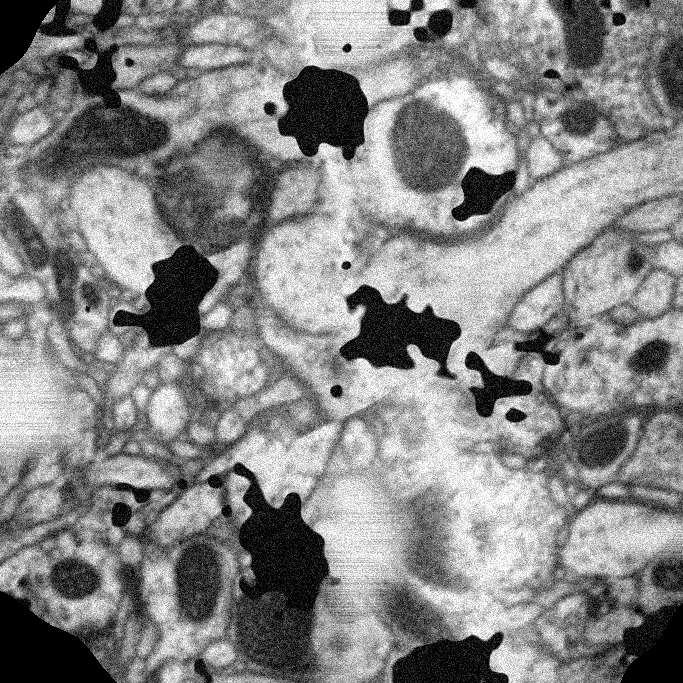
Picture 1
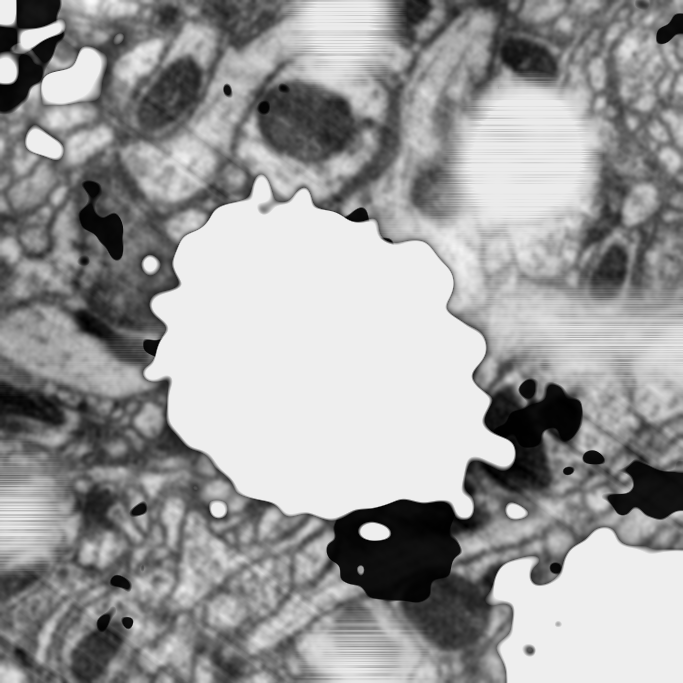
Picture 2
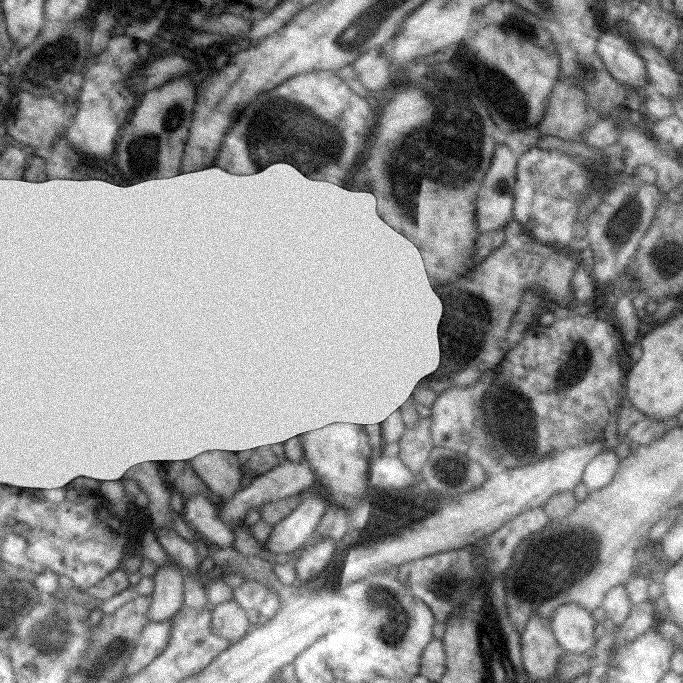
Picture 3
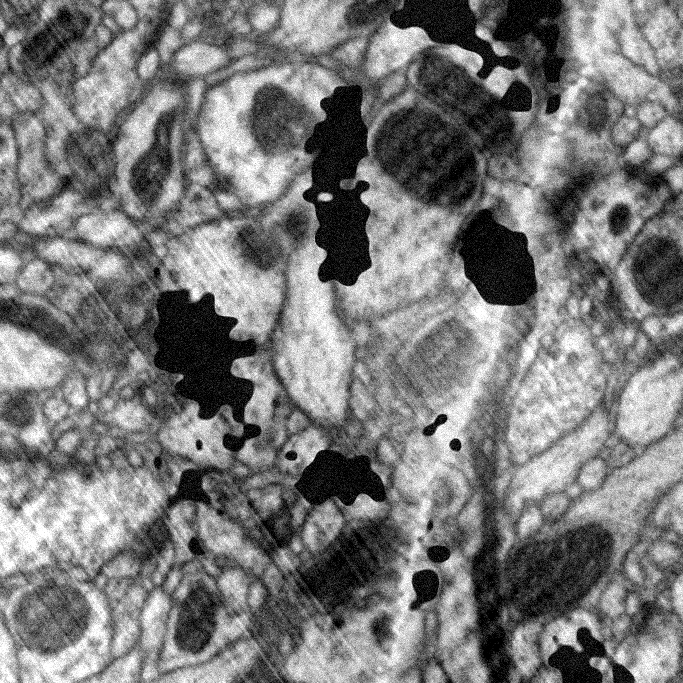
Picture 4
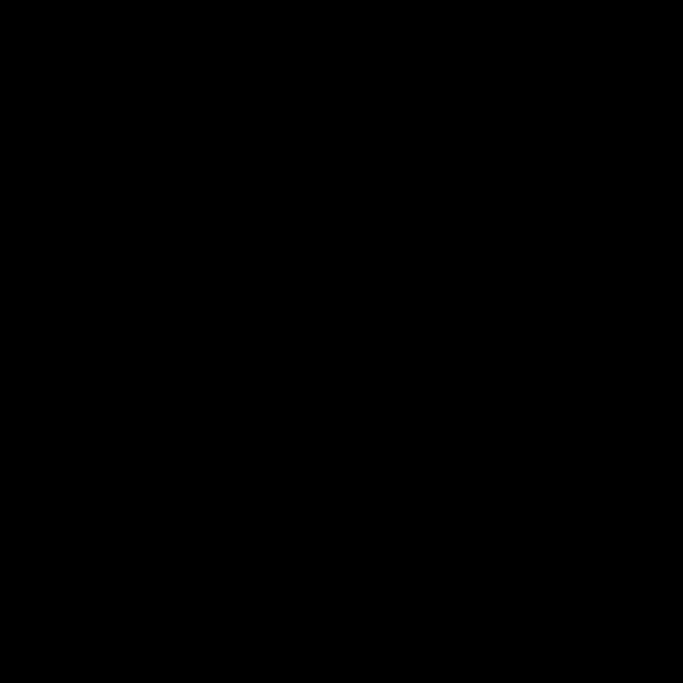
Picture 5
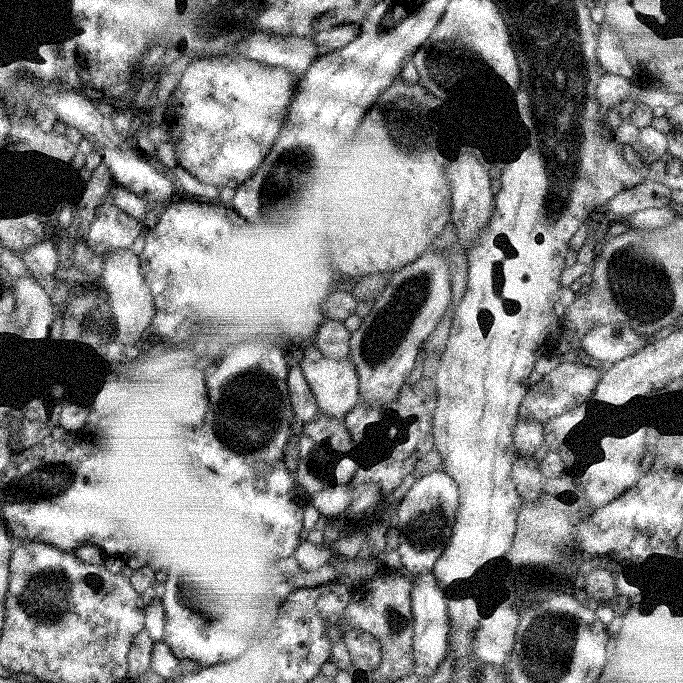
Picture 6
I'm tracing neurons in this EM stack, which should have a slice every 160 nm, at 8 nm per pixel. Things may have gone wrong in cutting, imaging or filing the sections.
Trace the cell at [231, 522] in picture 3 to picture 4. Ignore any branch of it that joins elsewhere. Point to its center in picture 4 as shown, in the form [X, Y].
[303, 455]

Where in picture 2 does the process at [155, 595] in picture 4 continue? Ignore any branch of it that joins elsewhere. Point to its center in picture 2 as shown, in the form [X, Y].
[173, 511]

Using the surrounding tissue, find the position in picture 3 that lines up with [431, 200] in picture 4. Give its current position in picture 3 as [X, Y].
[440, 166]

